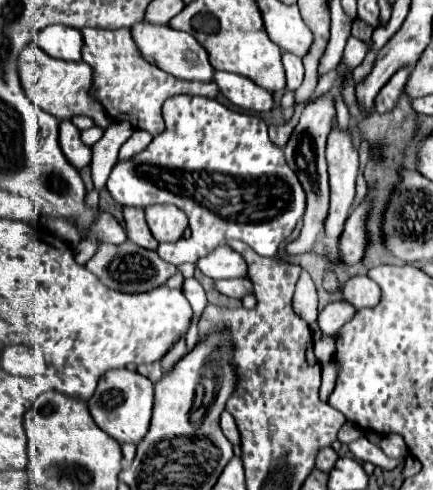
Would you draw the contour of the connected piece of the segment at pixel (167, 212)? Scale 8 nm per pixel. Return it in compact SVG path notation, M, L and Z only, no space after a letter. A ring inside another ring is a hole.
M151 204L145 206L145 222L157 242L175 242L183 236L187 216L171 204Z

